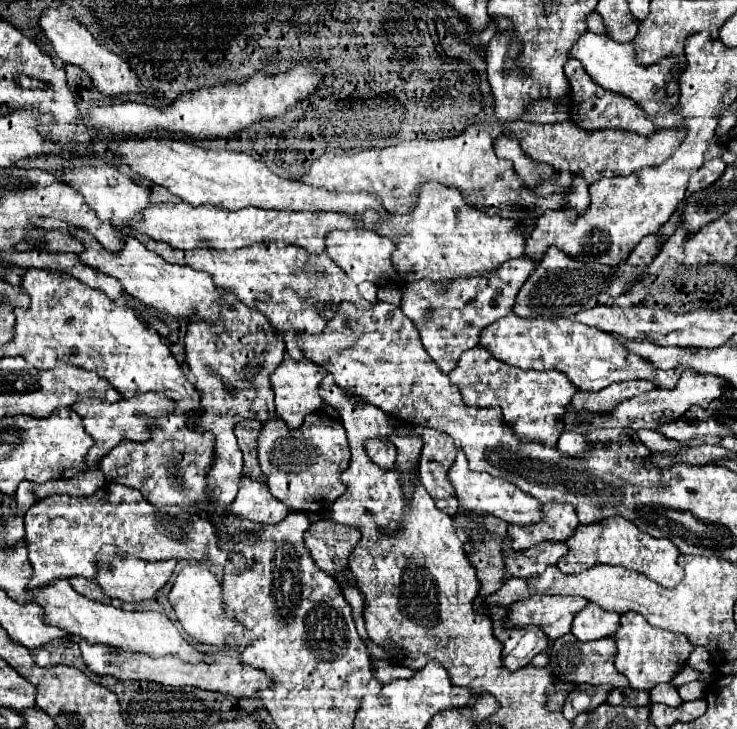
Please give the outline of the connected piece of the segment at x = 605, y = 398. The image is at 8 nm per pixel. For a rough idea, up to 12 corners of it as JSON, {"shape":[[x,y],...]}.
{"shape":[[649,381],[613,383],[597,393],[577,391],[571,409],[609,413],[651,391]]}

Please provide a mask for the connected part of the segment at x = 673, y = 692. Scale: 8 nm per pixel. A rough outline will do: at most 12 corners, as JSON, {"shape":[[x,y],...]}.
{"shape":[[671,683],[655,685],[649,691],[651,703],[679,707],[683,703]]}

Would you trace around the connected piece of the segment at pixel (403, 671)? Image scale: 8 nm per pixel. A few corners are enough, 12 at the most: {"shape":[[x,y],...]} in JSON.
{"shape":[[373,661],[373,675],[385,685],[411,679],[415,671]]}

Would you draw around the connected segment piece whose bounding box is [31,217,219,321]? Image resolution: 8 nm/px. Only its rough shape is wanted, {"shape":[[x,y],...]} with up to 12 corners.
{"shape":[[71,233],[85,265],[115,277],[125,293],[173,317],[219,319],[209,273],[171,265],[133,237],[107,253],[91,233]]}

